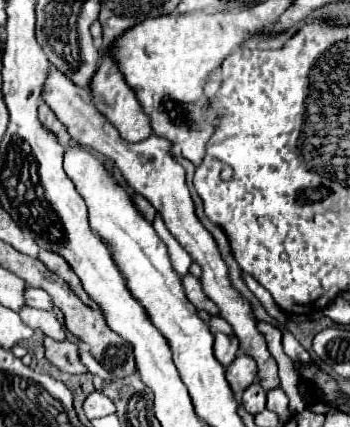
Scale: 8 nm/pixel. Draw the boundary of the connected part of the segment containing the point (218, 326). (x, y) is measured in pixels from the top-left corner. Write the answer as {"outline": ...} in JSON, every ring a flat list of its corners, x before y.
{"outline":[[211,316,211,319,209,321,209,327,210,327,210,331,213,334,222,332,227,335,232,335,232,336,234,335,232,327,229,325,229,323,227,321,225,321,221,317]]}

